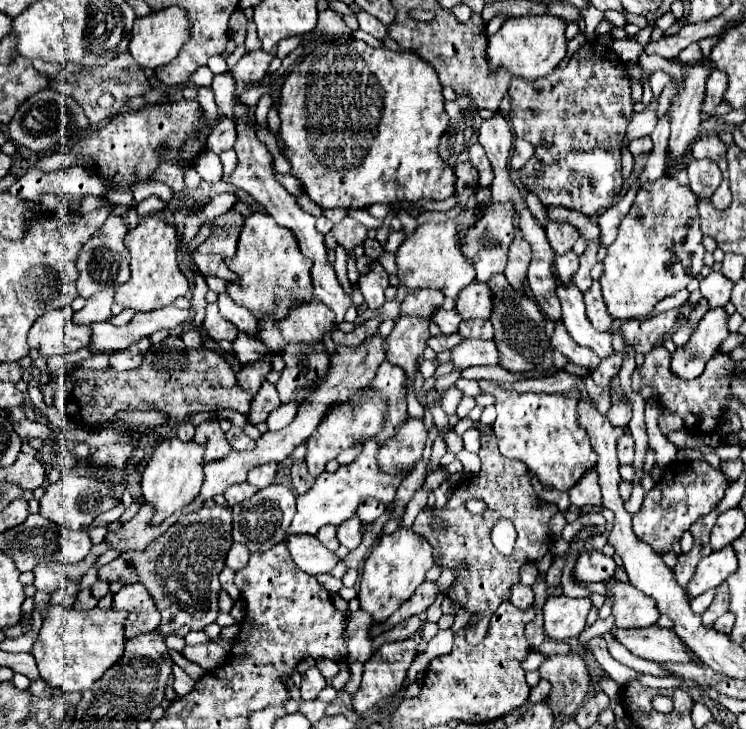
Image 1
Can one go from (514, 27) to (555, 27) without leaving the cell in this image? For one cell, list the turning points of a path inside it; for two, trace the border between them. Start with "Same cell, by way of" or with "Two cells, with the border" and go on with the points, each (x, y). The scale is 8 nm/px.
Same cell, by way of (535, 38)

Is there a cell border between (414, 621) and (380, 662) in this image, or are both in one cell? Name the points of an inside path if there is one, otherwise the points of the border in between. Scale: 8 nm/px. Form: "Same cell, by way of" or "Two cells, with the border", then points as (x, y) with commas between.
Two cells, with the border (373, 653), (376, 653), (377, 649), (380, 649), (385, 643), (399, 642), (402, 640), (407, 640), (408, 638), (416, 638)

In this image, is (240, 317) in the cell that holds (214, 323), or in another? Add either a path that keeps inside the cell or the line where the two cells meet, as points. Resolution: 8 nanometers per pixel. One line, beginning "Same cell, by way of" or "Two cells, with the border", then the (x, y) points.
Two cells, with the border (217, 303), (219, 306), (220, 314), (228, 322), (231, 322), (239, 330), (239, 332)

